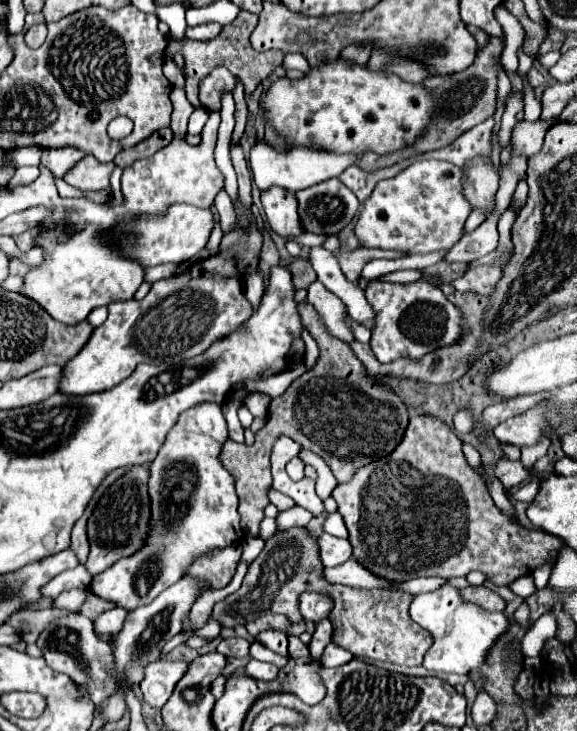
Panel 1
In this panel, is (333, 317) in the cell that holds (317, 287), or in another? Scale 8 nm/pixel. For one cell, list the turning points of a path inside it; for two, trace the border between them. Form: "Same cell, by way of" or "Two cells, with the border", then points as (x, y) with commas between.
Same cell, by way of (321, 302)

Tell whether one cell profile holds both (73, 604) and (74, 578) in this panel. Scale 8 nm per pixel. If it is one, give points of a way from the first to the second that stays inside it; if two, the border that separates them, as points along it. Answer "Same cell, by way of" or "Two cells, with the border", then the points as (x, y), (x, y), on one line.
Two cells, with the border (54, 599), (56, 599), (62, 592), (65, 592), (66, 590), (78, 589), (79, 587), (81, 589), (85, 589)

